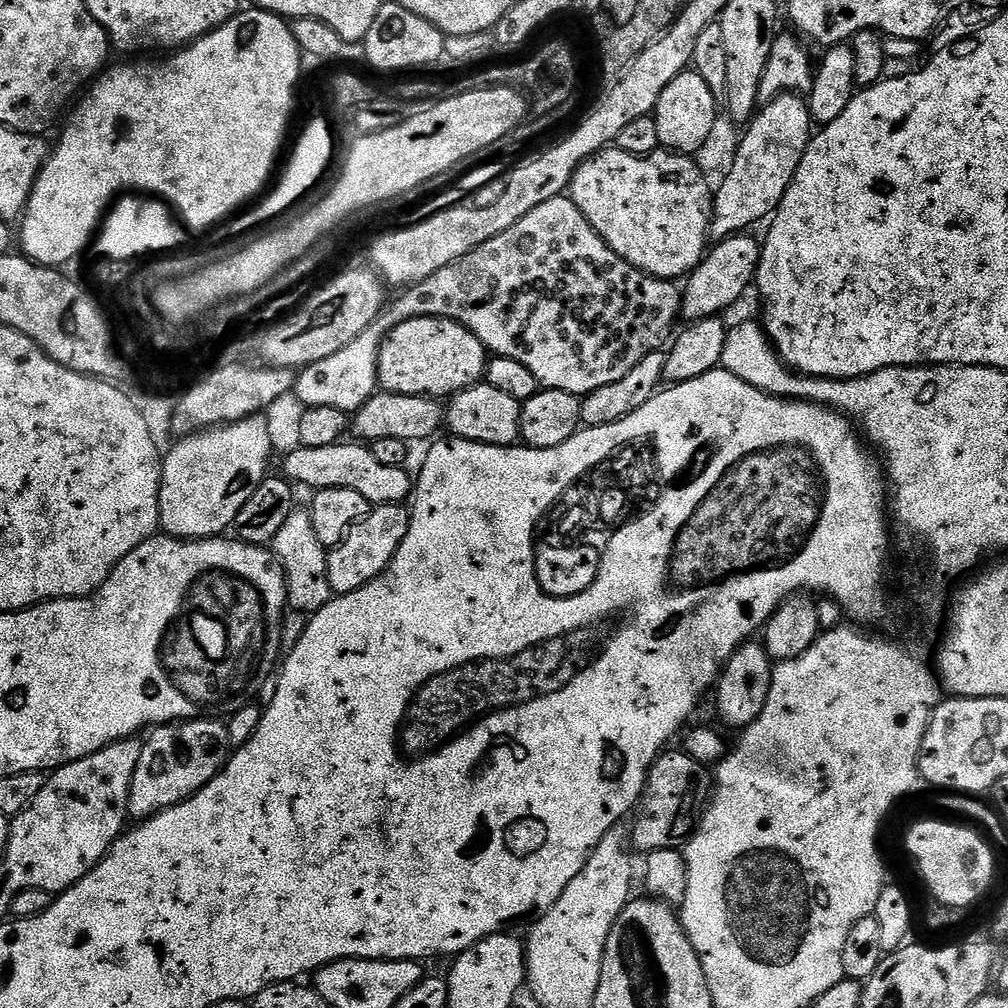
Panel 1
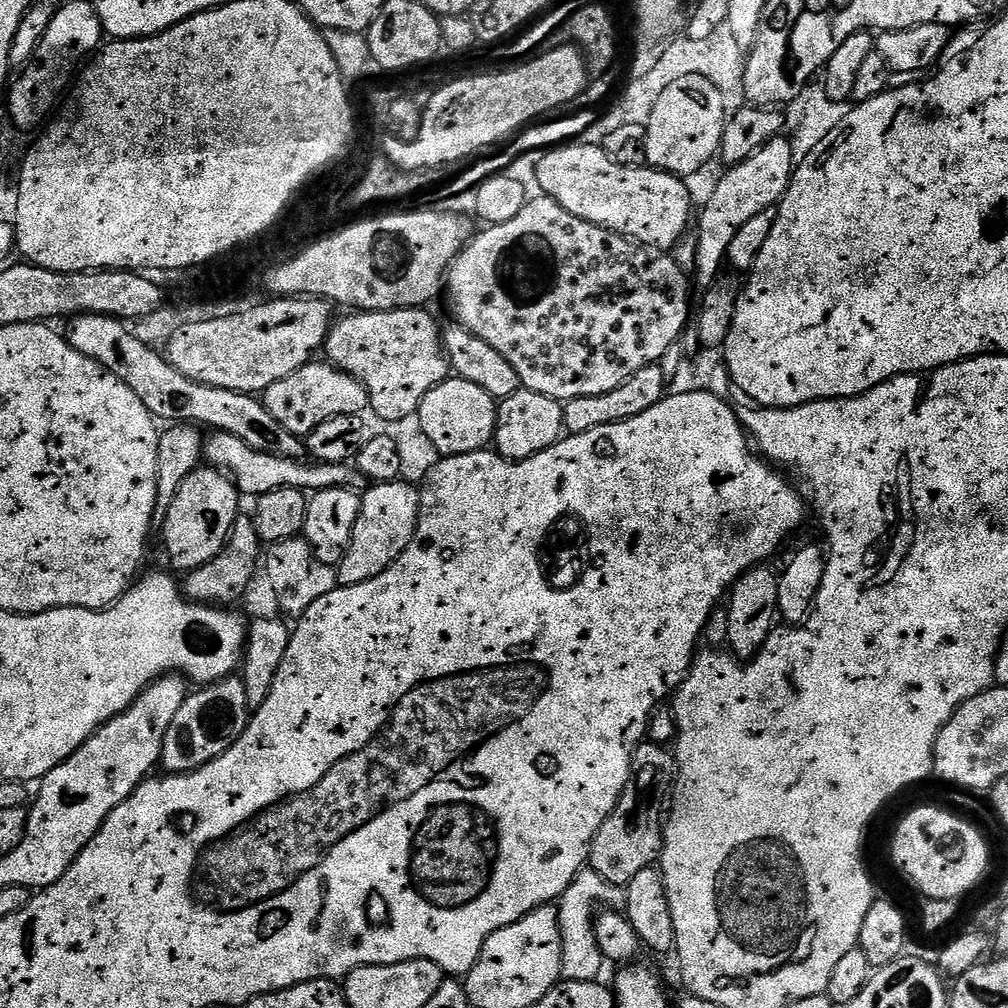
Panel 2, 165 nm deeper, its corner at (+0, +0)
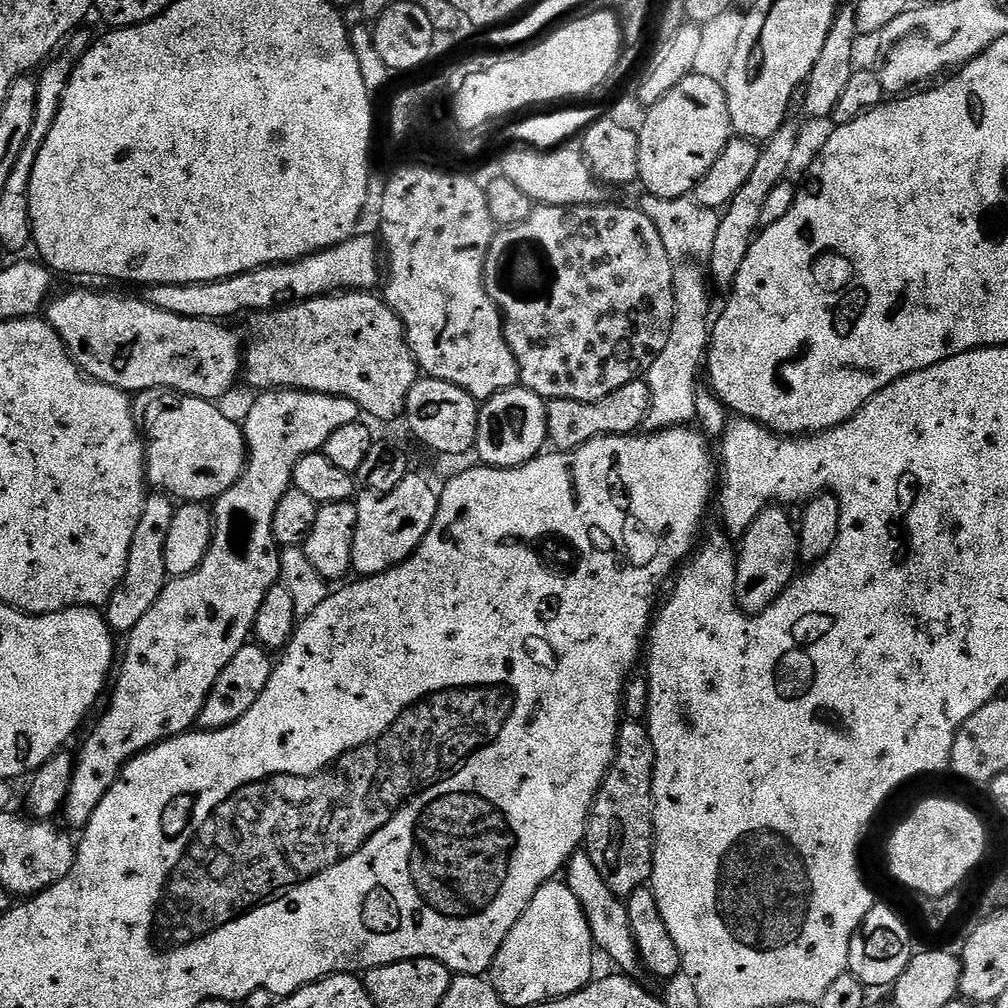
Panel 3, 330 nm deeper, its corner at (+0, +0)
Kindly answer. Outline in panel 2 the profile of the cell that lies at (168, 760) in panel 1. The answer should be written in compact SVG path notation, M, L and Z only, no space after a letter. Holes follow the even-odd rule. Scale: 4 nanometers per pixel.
M233 674L215 684L201 687L193 696L192 693L185 695L182 707L178 709L178 714L174 714L174 722L170 722L170 730L166 730L166 738L162 742L160 764L163 771L183 774L209 764L238 742L248 728L249 719L246 686L239 675Z

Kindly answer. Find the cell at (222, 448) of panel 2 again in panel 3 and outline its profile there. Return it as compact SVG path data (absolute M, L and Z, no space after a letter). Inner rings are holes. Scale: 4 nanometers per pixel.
M153 390L135 397L134 411L144 437L146 480L155 491L167 493L180 502L215 502L240 480L244 464L248 461L243 427L237 421L235 424L213 401L171 390Z

